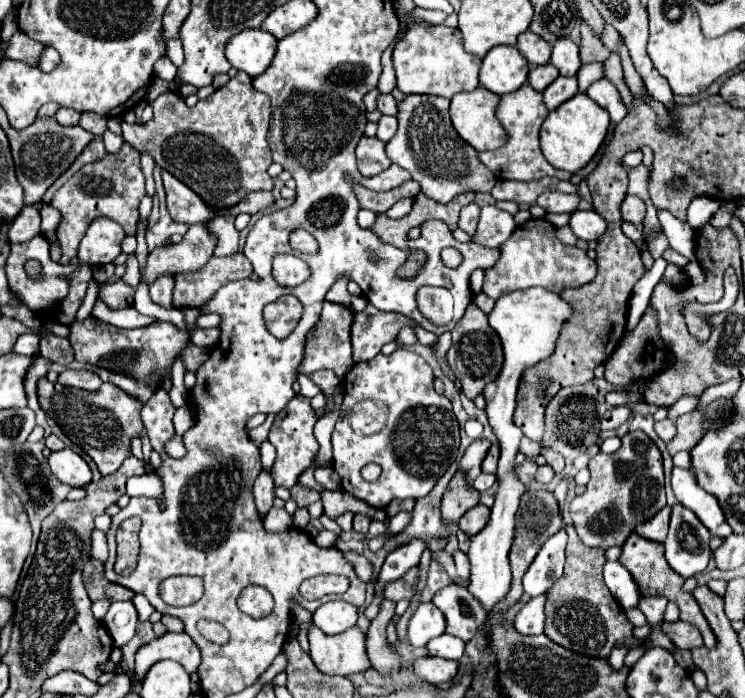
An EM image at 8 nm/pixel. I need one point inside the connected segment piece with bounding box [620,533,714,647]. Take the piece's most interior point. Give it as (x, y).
(645, 560)

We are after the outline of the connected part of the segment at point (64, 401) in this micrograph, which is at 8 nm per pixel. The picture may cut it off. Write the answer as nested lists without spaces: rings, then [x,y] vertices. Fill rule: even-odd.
[[[40,379],[38,399],[46,415],[50,415],[62,427],[72,443],[82,447],[82,451],[92,457],[102,475],[110,475],[122,465],[122,461],[130,455],[130,441],[142,433],[140,409],[144,403],[112,383],[102,383],[98,391],[90,393]]]

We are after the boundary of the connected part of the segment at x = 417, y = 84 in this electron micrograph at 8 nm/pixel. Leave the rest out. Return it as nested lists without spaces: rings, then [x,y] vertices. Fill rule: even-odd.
[[[416,23],[416,27],[412,27],[412,31],[408,31],[408,35],[396,43],[392,59],[398,77],[398,89],[406,95],[428,93],[452,99],[452,95],[460,91],[474,91],[480,85],[478,73],[482,59],[465,51],[459,29]]]

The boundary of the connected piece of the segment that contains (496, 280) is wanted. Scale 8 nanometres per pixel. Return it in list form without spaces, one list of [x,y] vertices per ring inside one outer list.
[[[530,219],[524,225],[516,227],[512,239],[500,247],[502,255],[494,267],[486,271],[484,293],[492,299],[498,299],[516,289],[544,287],[548,291],[560,293],[566,287],[580,287],[590,283],[596,277],[596,261],[586,255],[584,249],[564,245],[556,237],[556,227],[546,219]]]

